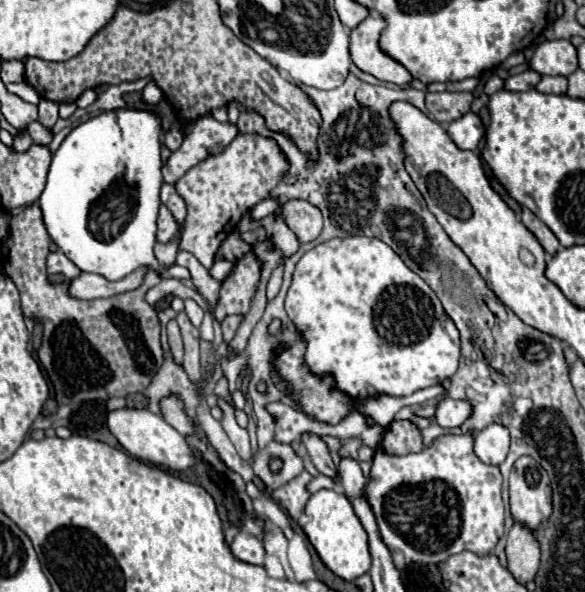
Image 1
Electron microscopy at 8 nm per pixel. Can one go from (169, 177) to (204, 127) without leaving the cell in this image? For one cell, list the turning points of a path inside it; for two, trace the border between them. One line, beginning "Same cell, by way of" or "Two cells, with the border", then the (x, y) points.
Same cell, by way of (173, 164), (188, 157), (197, 128)

